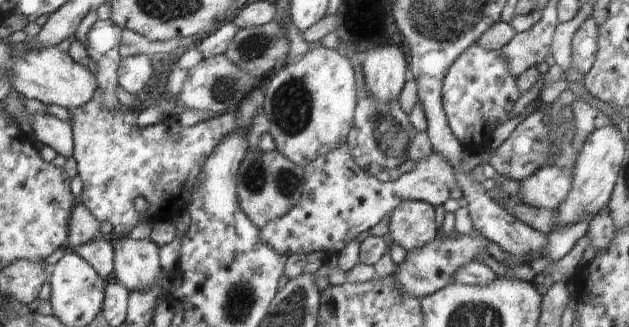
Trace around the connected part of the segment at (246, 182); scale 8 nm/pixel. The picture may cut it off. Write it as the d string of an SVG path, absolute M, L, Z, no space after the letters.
M250 149L246 152L245 159L241 161L241 167L237 173L237 195L241 211L259 230L273 219L279 219L299 203L301 187L305 181L305 169L293 164L281 153L271 151L265 153Z

